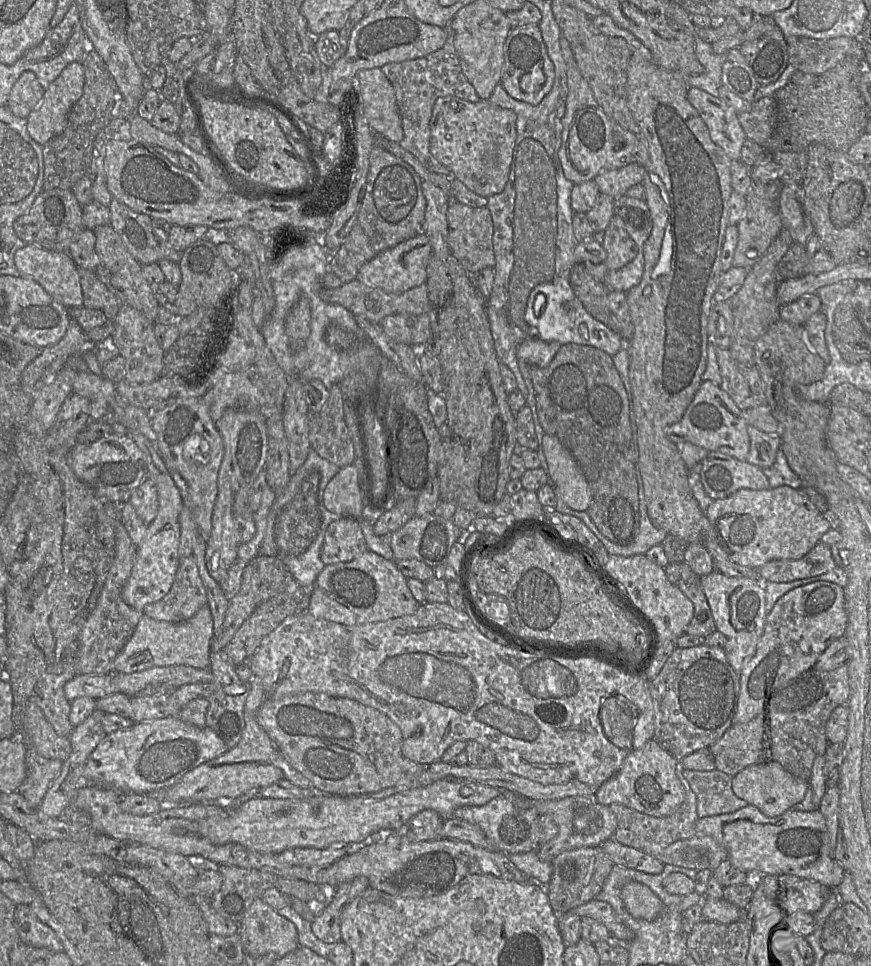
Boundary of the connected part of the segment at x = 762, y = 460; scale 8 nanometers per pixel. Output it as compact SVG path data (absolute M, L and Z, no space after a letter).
M749 424L747 431L750 437L747 462L761 469L771 467L775 463L777 452L780 450L781 437L767 434Z

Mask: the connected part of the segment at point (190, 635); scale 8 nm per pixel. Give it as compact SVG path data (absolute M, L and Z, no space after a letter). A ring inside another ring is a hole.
M204 605L193 617L181 623L157 621L144 614L131 638L117 655L113 671L129 674L170 665L207 669L210 666L213 637L213 619L208 605Z

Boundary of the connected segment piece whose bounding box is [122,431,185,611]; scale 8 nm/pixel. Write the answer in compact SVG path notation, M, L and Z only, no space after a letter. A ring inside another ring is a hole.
M130 431L130 436L145 456L148 473L157 487L159 501L157 516L148 525L143 541L137 546L130 577L122 590L122 598L129 606L143 611L145 606L162 599L170 591L174 582L181 560L178 554L180 543L179 515L185 504L170 470L158 452L156 442L152 442L147 436L137 431Z

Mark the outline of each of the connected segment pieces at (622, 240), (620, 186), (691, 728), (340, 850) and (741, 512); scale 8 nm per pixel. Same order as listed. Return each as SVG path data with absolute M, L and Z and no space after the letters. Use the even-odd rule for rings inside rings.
M614 214L603 232L602 246L606 251L609 271L616 271L631 262L637 255L637 245L625 230L621 217Z
M632 161L622 168L601 172L593 180L600 193L617 198L633 185L642 183L644 175L644 167Z
M705 645L676 647L659 674L649 681L654 708L653 739L677 761L709 748L732 725L740 690L739 673L728 663L724 649Z
M348 845L331 846L326 849L294 848L278 854L279 860L307 867L330 865L348 854Z
M789 486L767 490L740 489L726 498L713 500L705 515L714 526L729 559L741 566L755 569L772 560L800 559L820 542L822 535L831 528L809 498L800 489Z

